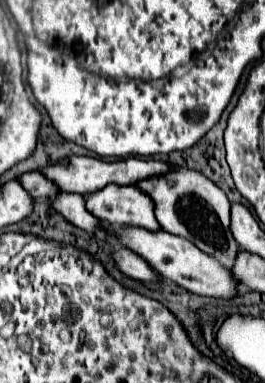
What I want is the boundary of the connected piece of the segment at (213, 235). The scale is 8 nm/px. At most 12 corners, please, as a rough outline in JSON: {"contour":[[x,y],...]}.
{"contour":[[203,172],[139,180],[161,230],[233,266],[231,202]]}

